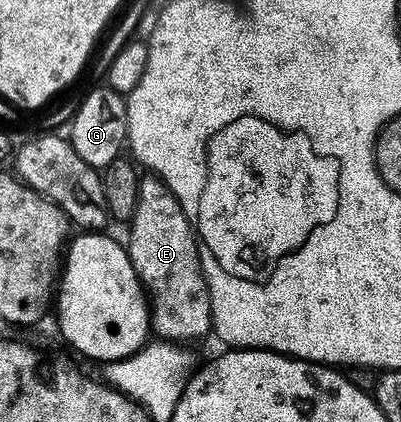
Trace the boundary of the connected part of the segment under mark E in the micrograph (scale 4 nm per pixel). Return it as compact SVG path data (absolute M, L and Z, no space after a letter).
M148 173L140 179L137 207L130 220L132 228L126 238L126 250L134 265L134 273L140 278L145 292L150 296L150 327L164 341L188 341L200 339L212 331L212 310L206 276L200 264L200 244L178 197L155 175Z

